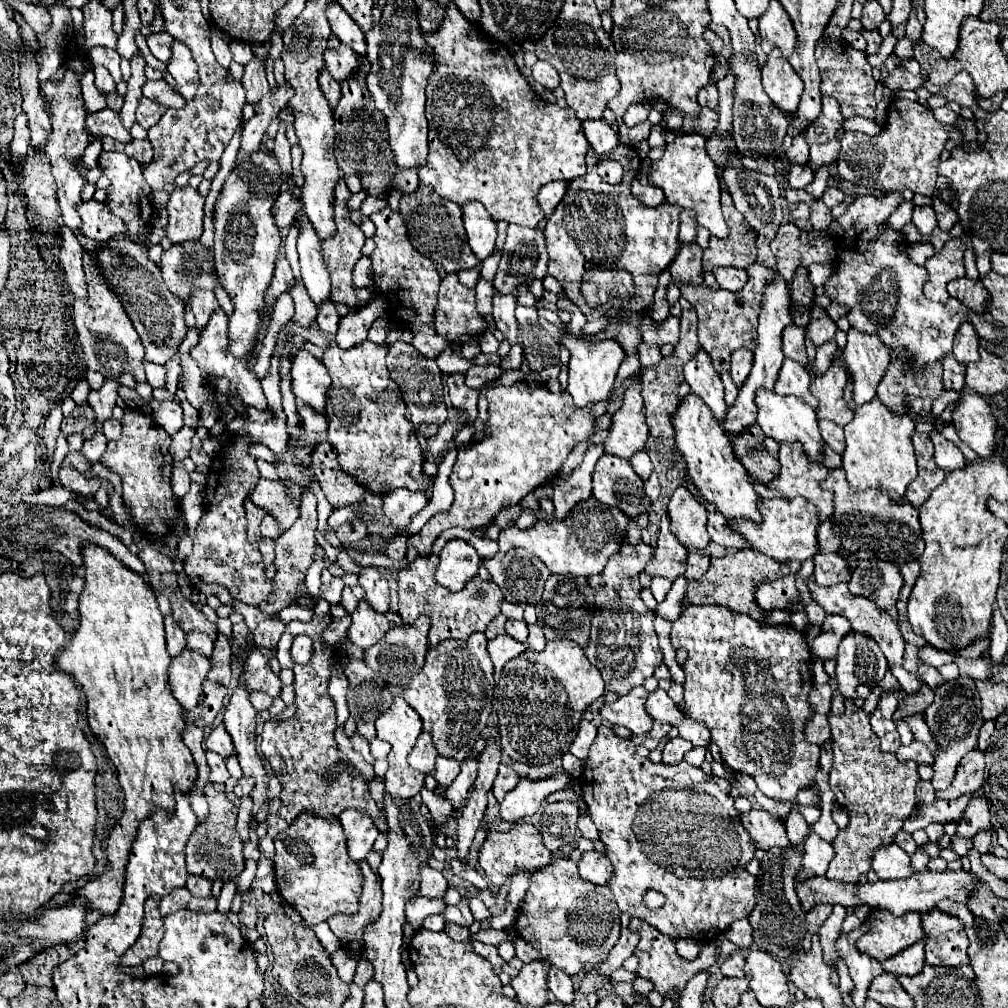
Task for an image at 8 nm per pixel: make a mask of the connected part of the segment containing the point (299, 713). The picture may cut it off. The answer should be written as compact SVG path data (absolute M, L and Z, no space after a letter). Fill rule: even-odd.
M314 614L312 620L308 620L308 622L292 620L286 624L286 630L276 646L280 666L290 668L294 672L296 712L286 722L278 722L278 720L264 722L260 752L270 762L270 768L276 774L280 774L280 782L282 782L280 800L284 804L278 812L278 820L270 820L270 816L268 816L268 834L270 836L276 836L284 828L288 828L292 824L292 820L304 810L312 810L318 816L340 816L348 808L358 808L358 810L368 812L368 816L376 824L380 824L378 826L380 832L388 830L386 822L382 822L380 808L376 806L376 802L372 800L372 796L368 792L368 784L364 782L362 776L358 776L356 768L350 766L344 756L340 760L340 752L338 752L338 746L334 740L336 708L334 708L334 700L330 700L330 696L328 696L328 684L332 678L330 670L342 668L342 662L340 662L342 654L332 644L326 644L322 640L322 634L330 626L330 622L332 622L332 616L328 616L328 614L326 616ZM298 634L306 634L314 642L314 656L306 666L296 666L290 656L292 640Z

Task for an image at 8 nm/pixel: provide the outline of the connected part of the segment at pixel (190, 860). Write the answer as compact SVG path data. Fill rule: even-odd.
M214 784L214 786L206 786L204 794L210 802L210 814L206 818L204 824L200 824L188 844L186 844L186 866L190 874L196 876L204 876L204 878L222 878L222 880L232 880L236 878L242 870L244 870L244 856L242 856L242 842L238 838L238 832L234 830L236 824L236 808L232 806L232 802L226 798L224 794L224 786L222 784Z

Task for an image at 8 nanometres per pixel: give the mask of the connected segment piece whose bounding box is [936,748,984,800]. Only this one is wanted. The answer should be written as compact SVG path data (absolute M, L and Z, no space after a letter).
M974 748L962 758L952 784L946 790L936 790L936 798L952 800L962 794L974 792L982 786L982 780L984 780L984 752Z

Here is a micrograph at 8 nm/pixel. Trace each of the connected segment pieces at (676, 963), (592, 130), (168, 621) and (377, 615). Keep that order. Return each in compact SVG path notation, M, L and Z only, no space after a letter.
M630 918L630 928L632 932L636 932L640 936L640 942L634 950L634 956L638 958L638 976L640 978L646 978L654 984L654 990L660 992L664 998L672 998L674 1004L678 1004L678 996L680 996L680 990L686 986L686 982L696 974L696 970L704 970L704 968L710 968L714 964L714 960L718 958L718 950L714 946L714 942L710 944L704 944L700 954L696 956L696 960L686 960L682 958L678 952L676 952L676 946L674 946L674 940L670 936L664 936L660 930L652 928L650 924L644 924L642 920L636 920L636 918Z
M584 120L582 128L592 150L598 154L608 154L620 142L618 134L604 120Z
M172 614L164 616L164 628L166 628L166 646L168 646L168 652L172 656L180 654L180 650L186 646L186 634L176 624L176 620L172 618Z
M360 600L358 608L352 612L352 626L348 630L348 640L354 642L360 648L370 648L376 644L390 628L400 626L400 614L398 612L376 612L370 608L366 600Z

